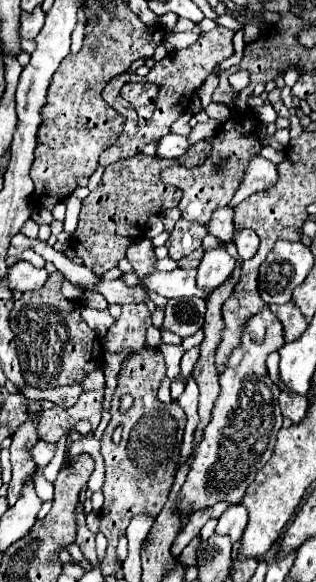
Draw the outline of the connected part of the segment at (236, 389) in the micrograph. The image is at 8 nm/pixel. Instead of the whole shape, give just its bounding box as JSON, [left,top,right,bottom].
[178,308,284,514]

